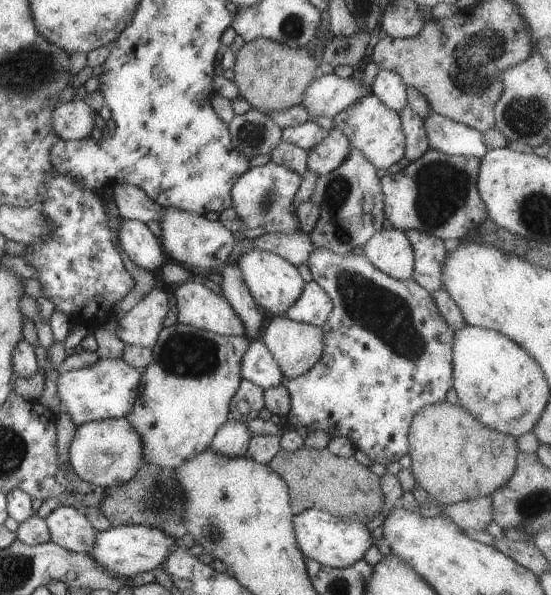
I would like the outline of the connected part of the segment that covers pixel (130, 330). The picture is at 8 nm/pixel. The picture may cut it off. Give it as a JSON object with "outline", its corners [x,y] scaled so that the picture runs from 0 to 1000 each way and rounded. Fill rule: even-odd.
{"outline":[[[281,481],[214,539],[211,565],[230,580],[276,585],[307,526],[307,491]]]}

